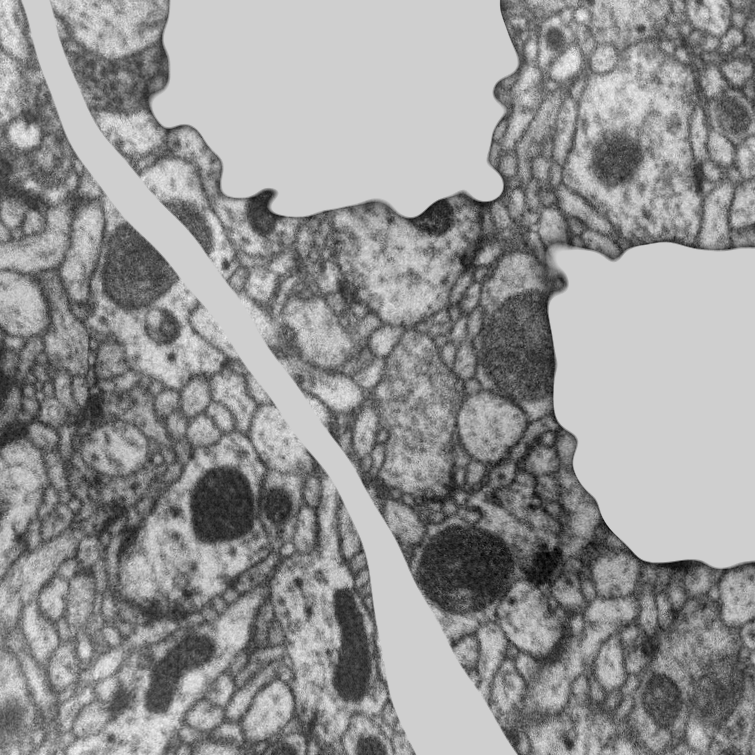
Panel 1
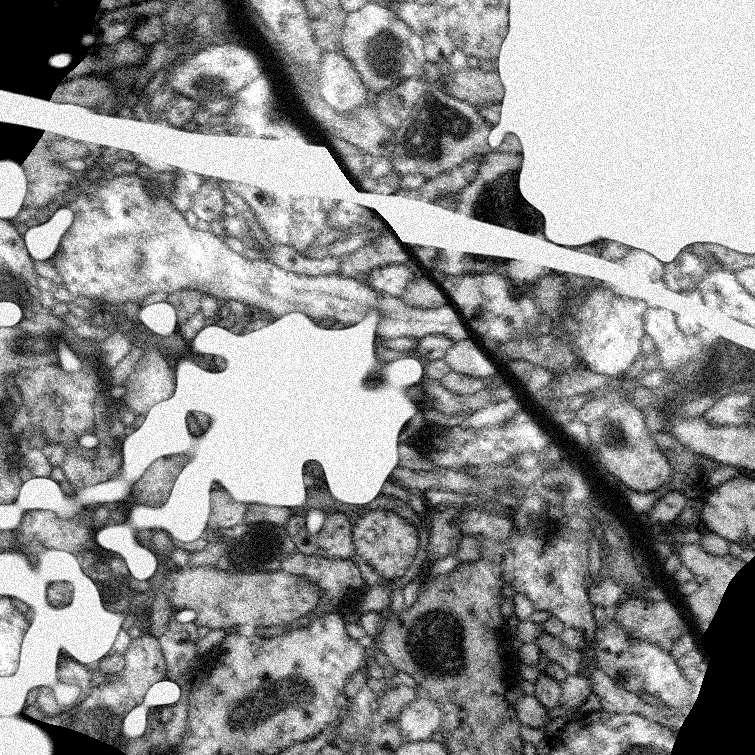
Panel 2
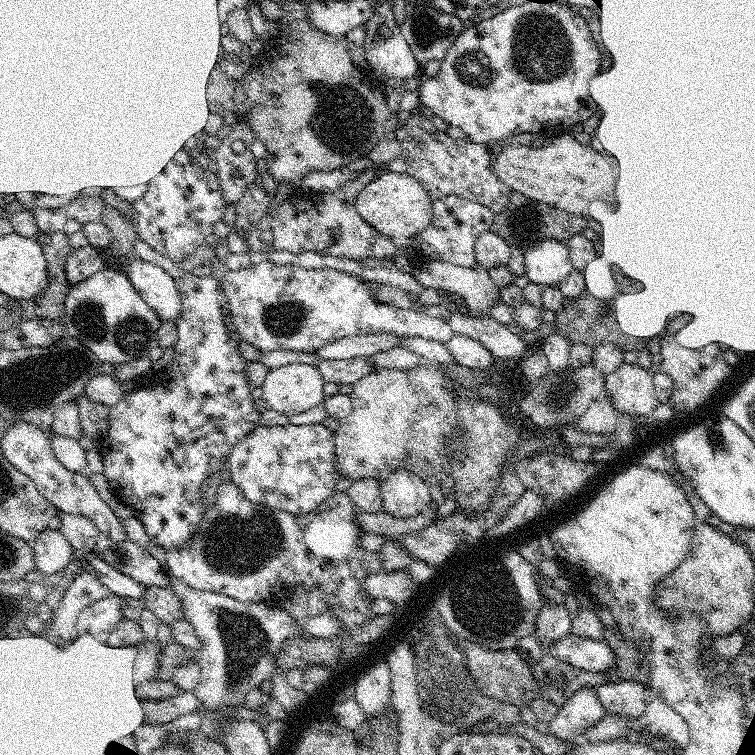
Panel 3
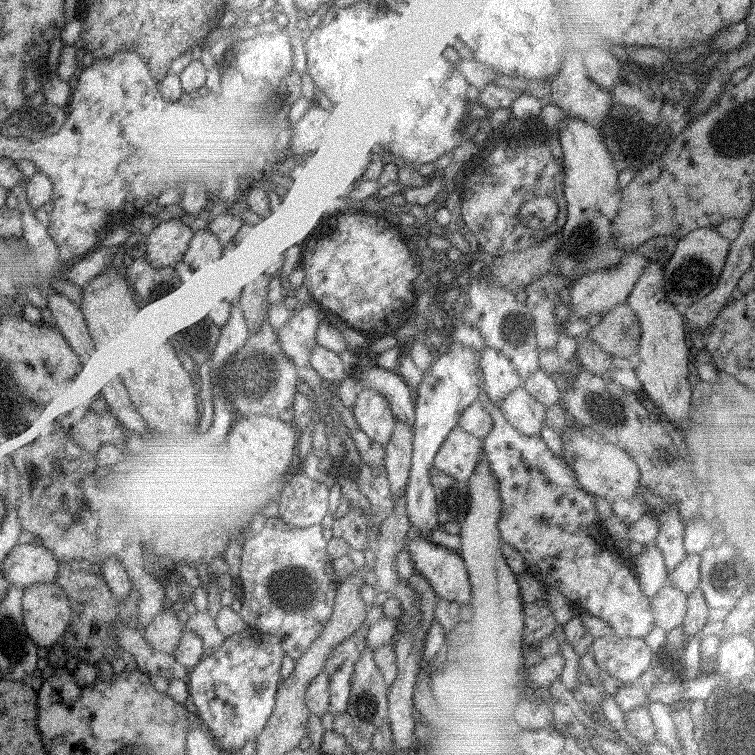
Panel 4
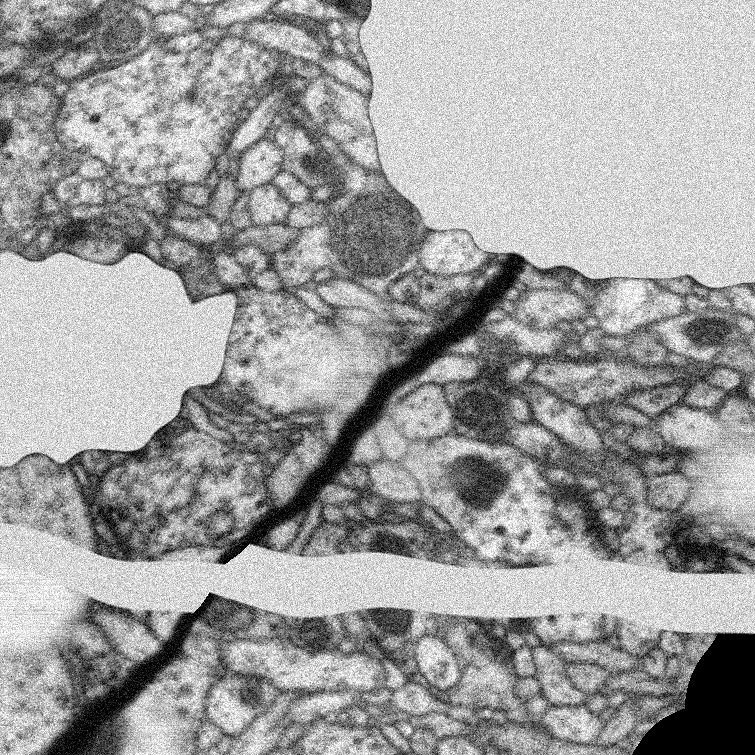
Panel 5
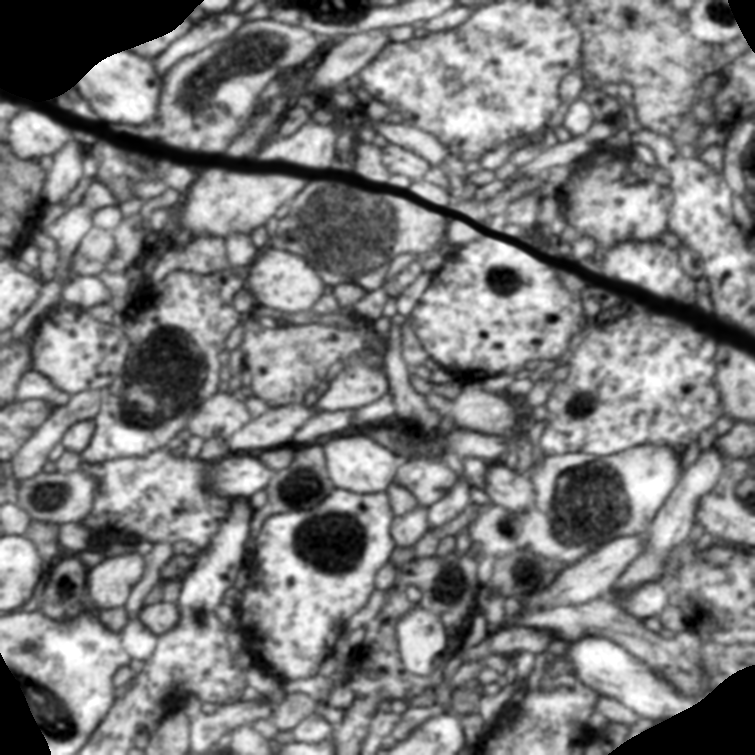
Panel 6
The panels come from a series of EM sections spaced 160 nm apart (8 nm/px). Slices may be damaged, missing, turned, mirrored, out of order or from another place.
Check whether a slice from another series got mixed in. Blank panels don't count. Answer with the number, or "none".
none

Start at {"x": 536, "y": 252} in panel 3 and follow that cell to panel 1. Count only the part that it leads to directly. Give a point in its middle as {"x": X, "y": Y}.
{"x": 552, "y": 230}

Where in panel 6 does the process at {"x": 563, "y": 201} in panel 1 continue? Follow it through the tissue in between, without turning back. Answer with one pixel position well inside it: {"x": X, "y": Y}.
{"x": 425, "y": 144}

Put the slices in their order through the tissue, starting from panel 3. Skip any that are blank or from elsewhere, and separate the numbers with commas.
3, 2, 4, 5, 6, 1

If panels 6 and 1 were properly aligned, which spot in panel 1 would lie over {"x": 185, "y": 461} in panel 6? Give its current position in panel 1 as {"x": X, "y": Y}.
{"x": 351, "y": 603}

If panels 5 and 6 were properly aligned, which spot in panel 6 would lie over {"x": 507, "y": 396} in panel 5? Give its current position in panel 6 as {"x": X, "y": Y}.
{"x": 271, "y": 474}

